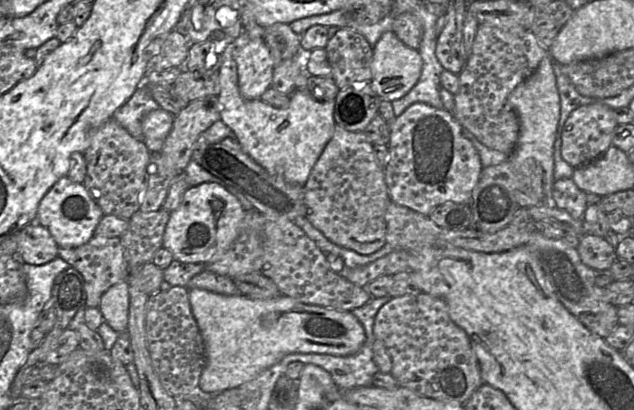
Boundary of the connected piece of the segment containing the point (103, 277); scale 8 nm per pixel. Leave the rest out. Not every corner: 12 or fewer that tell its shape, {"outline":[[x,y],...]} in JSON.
{"outline":[[95,235],[58,257],[84,278],[86,306],[129,275],[120,238]]}

